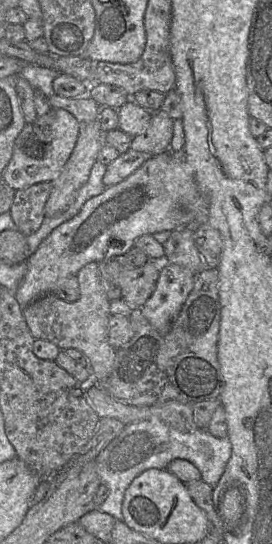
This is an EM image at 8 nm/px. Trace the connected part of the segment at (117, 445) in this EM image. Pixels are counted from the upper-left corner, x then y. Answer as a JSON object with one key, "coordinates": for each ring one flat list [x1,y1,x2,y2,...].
{"coordinates":[[143,420,128,424,96,457,95,463,101,483,108,488,108,496,97,508,100,512,122,521,122,502,130,483,145,470,167,469,174,459,191,462,201,474,201,479,212,486,218,483,231,457,228,438,217,438,206,430,181,432,162,422]]}

